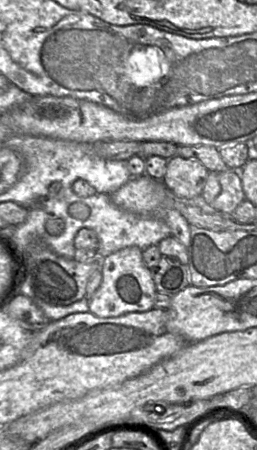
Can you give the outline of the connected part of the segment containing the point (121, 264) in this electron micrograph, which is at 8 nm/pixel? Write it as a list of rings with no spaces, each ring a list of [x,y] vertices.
[[[126,247],[104,257],[101,259],[101,270],[102,281],[88,301],[88,312],[100,318],[107,318],[154,308],[156,287],[139,247]]]

